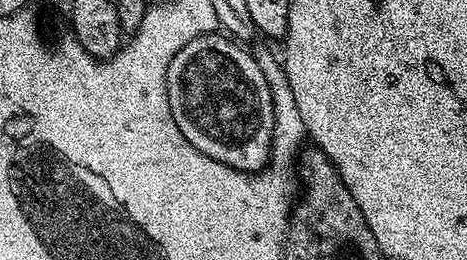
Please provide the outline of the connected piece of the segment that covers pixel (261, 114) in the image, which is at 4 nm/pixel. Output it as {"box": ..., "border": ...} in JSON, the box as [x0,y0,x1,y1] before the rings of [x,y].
{"box":[166,34,275,173],"border":[[[221,34],[195,38],[175,54],[167,69],[166,88],[171,114],[195,150],[235,170],[257,173],[273,152],[275,112],[271,90],[252,51],[241,48]]]}

